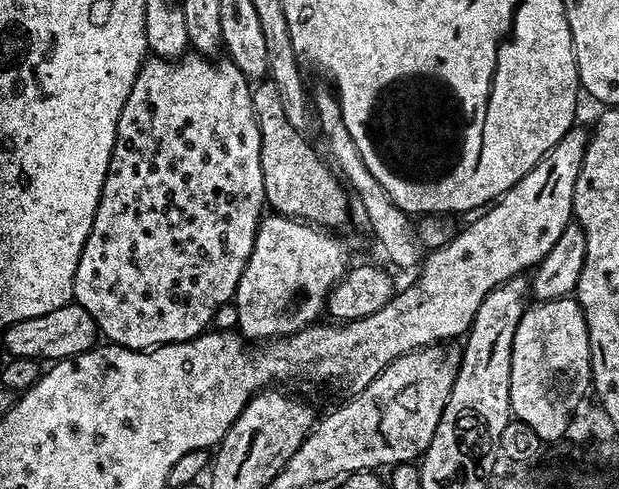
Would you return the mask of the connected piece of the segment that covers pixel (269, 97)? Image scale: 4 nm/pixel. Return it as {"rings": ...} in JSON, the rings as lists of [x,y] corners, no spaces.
{"rings":[[[269,80],[259,81],[252,90],[252,104],[260,128],[262,175],[264,176],[264,192],[269,209],[275,214],[284,214],[287,218],[297,218],[319,228],[338,228],[334,226],[344,225],[350,218],[350,202],[346,199],[347,187],[343,185],[339,175],[333,169],[330,171],[318,159],[317,152],[306,143],[307,135],[303,131],[292,128],[292,124],[288,124],[288,116],[284,116],[284,108],[280,108],[280,96],[276,92],[276,84]]]}

